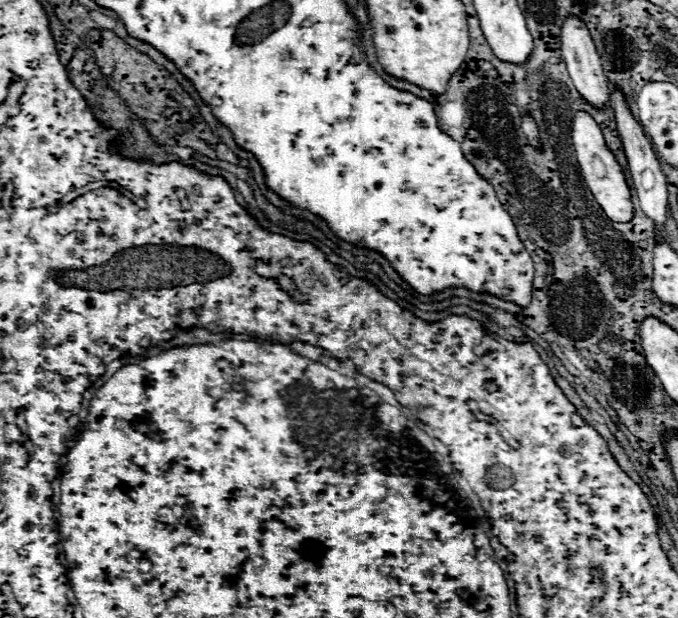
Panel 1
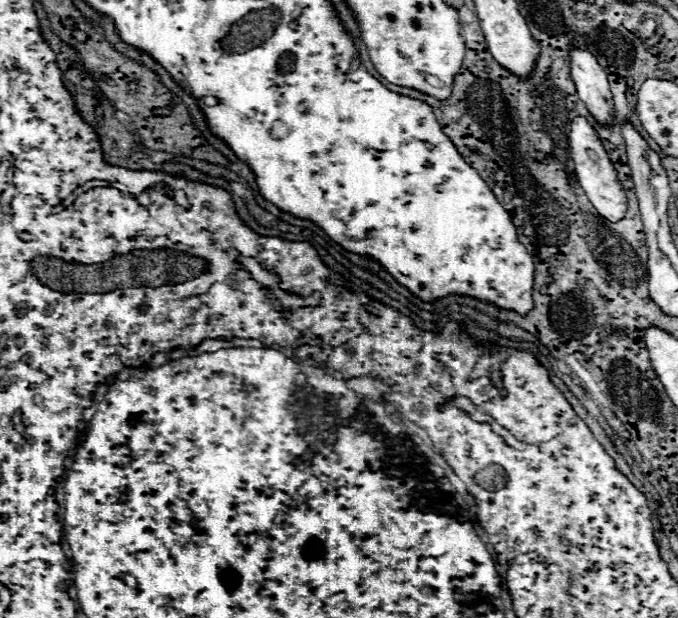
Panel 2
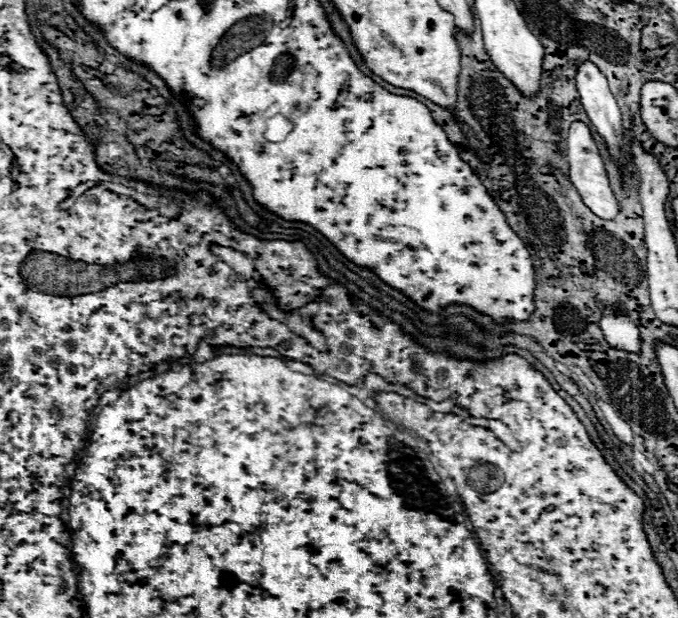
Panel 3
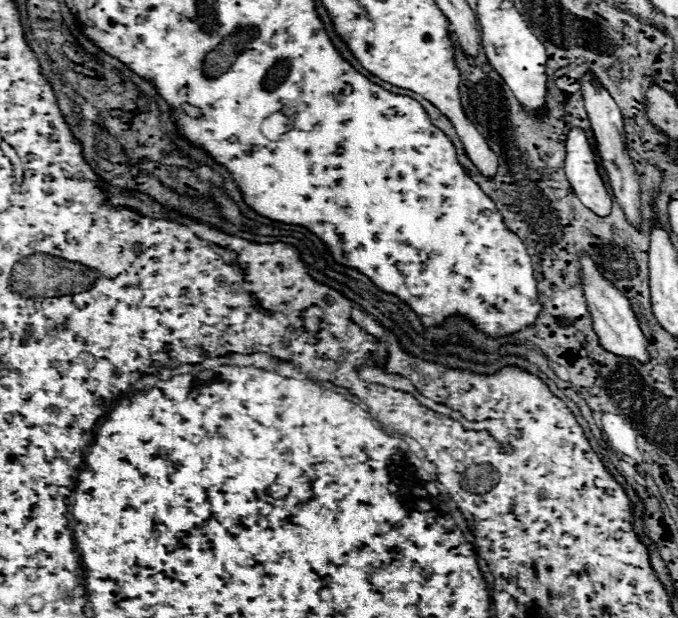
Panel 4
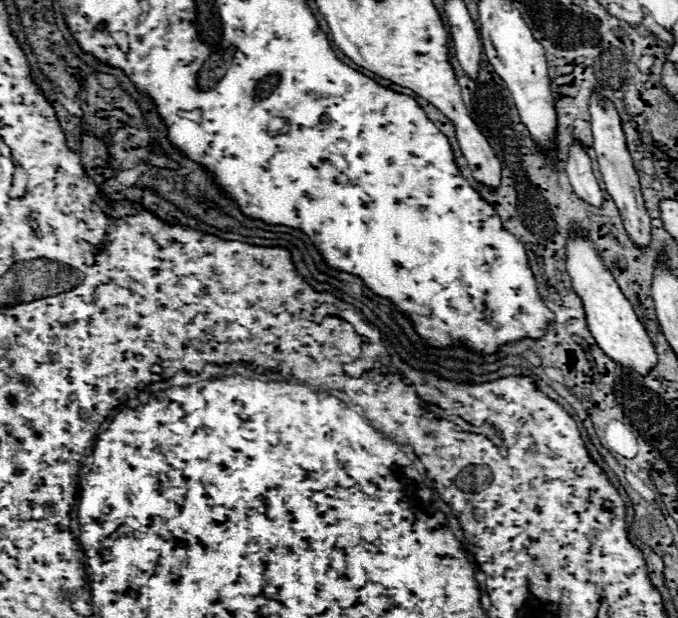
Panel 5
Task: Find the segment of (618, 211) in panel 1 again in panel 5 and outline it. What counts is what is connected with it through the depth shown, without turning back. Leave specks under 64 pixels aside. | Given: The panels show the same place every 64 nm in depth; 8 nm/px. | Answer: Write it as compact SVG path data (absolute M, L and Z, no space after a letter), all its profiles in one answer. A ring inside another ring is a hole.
M578 142L572 144L572 148L568 152L568 158L564 162L564 170L566 170L568 178L570 178L570 184L572 184L574 192L582 200L586 200L586 202L590 202L594 206L602 204L602 190L596 184L596 178L592 174L590 158L588 158L588 154L584 152L584 148Z

